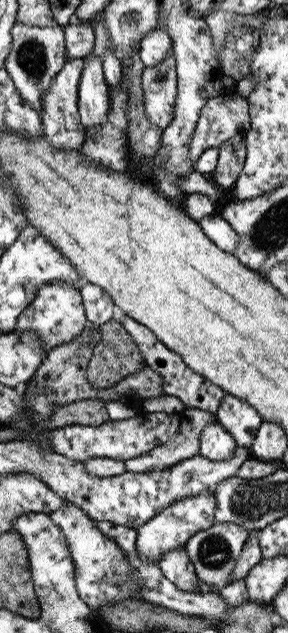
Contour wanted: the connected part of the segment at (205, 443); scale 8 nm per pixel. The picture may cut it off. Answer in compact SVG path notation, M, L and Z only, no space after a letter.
M217 420L203 430L201 454L213 462L230 460L238 447L238 443L231 437L231 432L227 431L223 424L217 423Z

